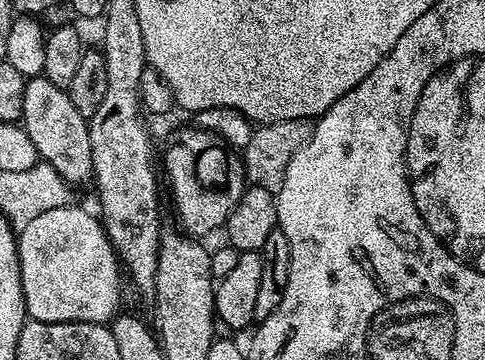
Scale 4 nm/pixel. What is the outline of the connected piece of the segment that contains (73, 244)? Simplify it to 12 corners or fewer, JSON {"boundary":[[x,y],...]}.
{"boundary":[[50,209],[17,235],[25,314],[104,323],[119,259],[96,214]]}

